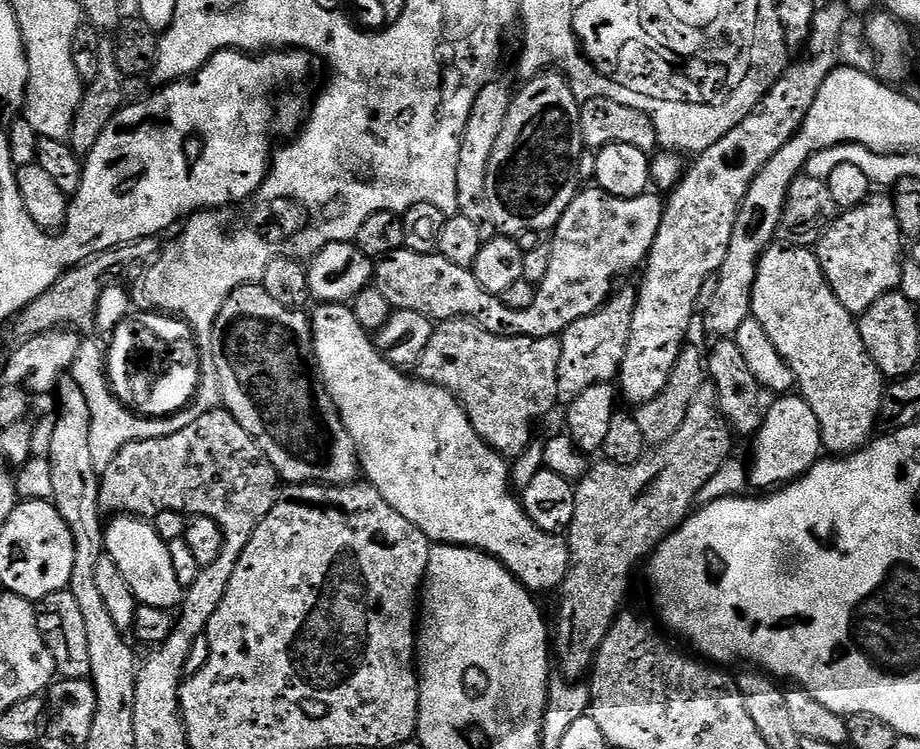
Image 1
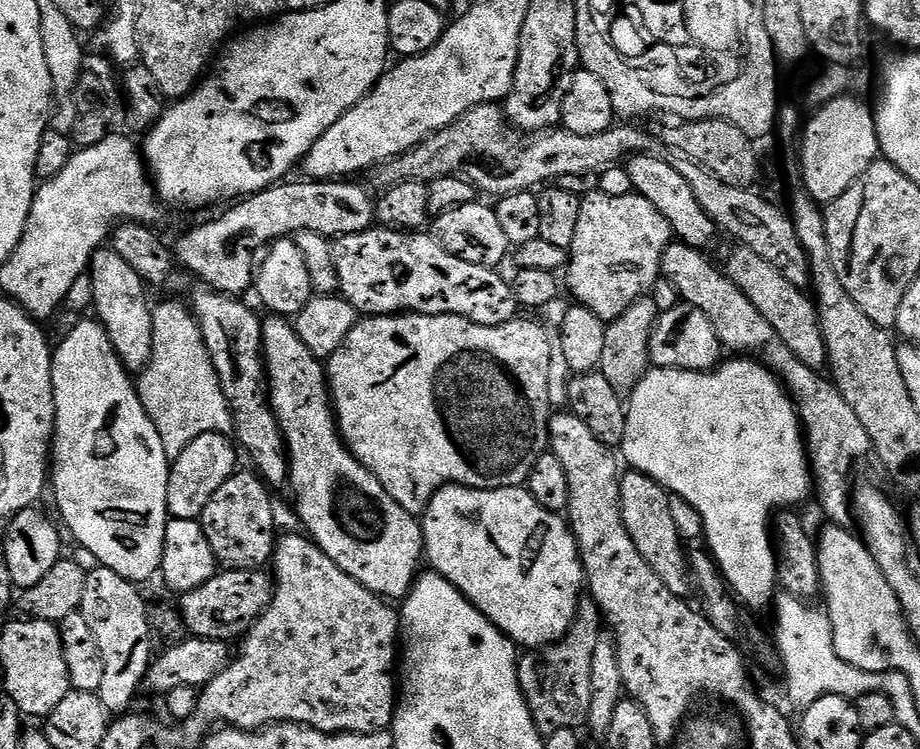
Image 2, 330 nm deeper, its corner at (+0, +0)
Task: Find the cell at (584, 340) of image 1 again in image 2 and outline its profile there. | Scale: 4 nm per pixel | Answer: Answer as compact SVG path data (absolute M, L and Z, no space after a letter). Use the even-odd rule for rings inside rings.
M593 190L580 202L578 226L566 265L567 291L572 291L579 307L592 310L606 322L617 320L631 304L649 295L661 279L662 258L673 240L670 222L646 198L635 194L611 196Z

